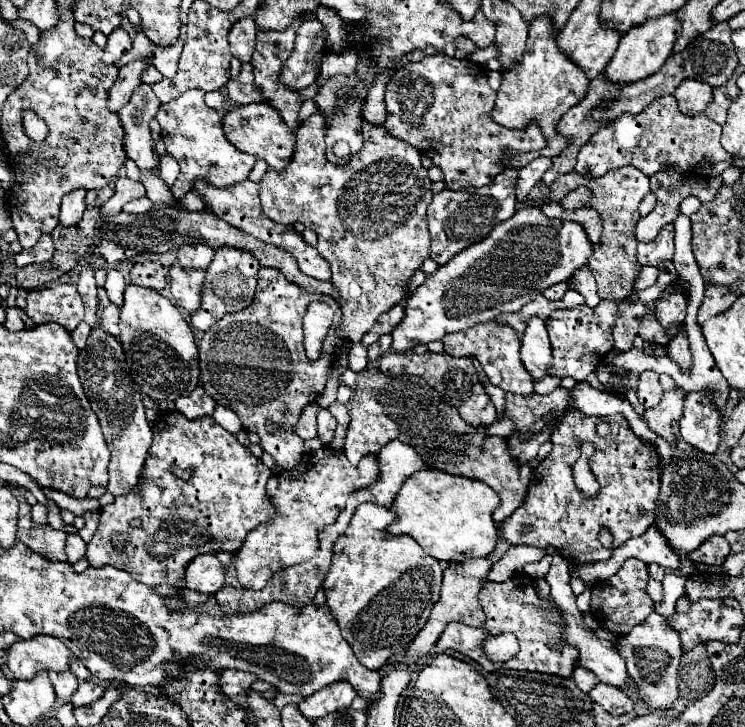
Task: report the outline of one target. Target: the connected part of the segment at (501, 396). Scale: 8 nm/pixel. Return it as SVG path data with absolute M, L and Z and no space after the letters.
M481 373L481 381L485 383L487 391L489 391L489 397L493 399L493 405L497 409L497 421L503 419L503 411L505 411L505 393L499 389L499 387L493 387L487 379L485 379L485 373Z

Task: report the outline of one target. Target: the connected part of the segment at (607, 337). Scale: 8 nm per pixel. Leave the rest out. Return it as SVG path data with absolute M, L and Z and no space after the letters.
M601 301L595 309L581 305L569 311L555 311L547 319L547 331L553 347L553 363L547 367L547 375L551 377L573 377L575 381L583 381L591 371L597 369L603 355L613 349L613 319L617 317L619 301Z

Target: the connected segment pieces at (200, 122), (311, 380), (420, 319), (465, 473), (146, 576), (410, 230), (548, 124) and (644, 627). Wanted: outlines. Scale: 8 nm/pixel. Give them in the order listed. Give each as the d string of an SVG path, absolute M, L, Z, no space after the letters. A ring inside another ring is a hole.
M185 91L185 95L173 99L173 103L165 103L159 107L157 121L161 125L161 137L167 147L167 151L177 159L181 175L173 183L171 191L175 199L183 199L183 195L197 183L205 181L213 187L225 189L235 183L241 183L249 177L255 157L241 153L237 147L233 147L223 131L221 131L221 117L215 109L207 107L203 101L205 93L203 91Z
M261 267L259 269L259 283L257 291L253 297L253 305L249 305L245 311L225 315L221 321L217 321L201 339L199 345L199 365L201 365L201 385L211 395L219 405L229 407L231 411L237 413L237 417L243 423L245 431L253 431L261 437L261 447L265 453L269 453L281 469L293 469L303 457L305 457L305 447L303 439L295 435L295 431L267 431L267 421L273 421L273 425L283 427L283 423L295 427L301 411L305 405L315 403L321 391L325 389L329 369L335 363L335 357L339 349L345 345L345 339L327 339L323 353L317 361L307 359L305 349L303 349L303 315L309 303L313 301L323 301L327 303L333 311L339 313L337 303L333 303L327 295L313 295L307 291L301 291L295 283L289 283L281 271L273 271L273 267Z
M523 207L505 223L499 223L489 237L473 247L455 255L449 263L441 265L435 273L427 275L425 283L417 289L417 293L407 297L407 309L403 321L393 329L391 347L397 353L411 351L419 343L439 341L447 333L465 331L477 323L493 321L499 313L513 313L519 311L525 303L533 301L537 293L543 293L547 287L567 281L591 255L591 243L585 239L585 231L581 231L579 223L561 223L559 219L549 219L541 215L537 207Z
M379 369L357 373L357 387L351 401L351 423L347 427L343 453L357 467L365 455L377 455L389 441L399 439L417 449L427 465L459 477L469 477L489 485L501 499L493 511L493 521L501 523L509 517L507 475L505 475L505 437L489 435L487 425L473 427L461 419L459 411L449 405L425 379L415 375L389 377Z
M179 411L161 413L153 423L153 445L149 449L143 479L135 491L125 497L117 497L115 503L101 509L101 521L87 543L87 561L91 567L113 565L117 569L133 575L135 581L147 585L149 589L163 599L169 599L165 607L169 611L177 611L183 607L179 591L185 587L185 567L203 553L217 551L237 551L245 537L261 523L273 517L273 503L265 493L267 479L271 477L271 469L267 469L257 457L251 455L247 447L243 447L235 435L225 431L221 425L213 421L213 417L199 417L197 421L187 421ZM171 467L179 467L181 471L189 471L189 479L179 479L171 473ZM139 519L141 527L133 529L131 521ZM123 531L131 537L131 543L119 553L111 545L111 533Z
M313 113L295 129L295 151L289 167L283 171L267 169L259 181L259 199L263 213L281 225L303 223L319 235L319 253L329 261L333 271L333 285L339 289L343 321L335 329L337 337L361 341L361 337L375 325L377 317L389 311L407 295L411 275L429 257L429 231L425 211L433 197L427 169L421 167L421 155L409 143L393 139L383 127L363 123L365 149L351 157L345 165L333 165L325 159L325 117Z
M537 19L537 23L531 23L523 61L515 69L503 73L501 89L497 91L497 101L491 111L491 119L507 129L525 129L529 123L537 123L547 139L547 147L529 153L507 153L503 167L523 169L537 157L559 155L567 139L557 135L555 125L559 123L563 113L567 113L573 105L577 105L585 97L587 87L589 81L585 73L557 49L555 35L549 35L549 23L545 23L545 19Z
M657 613L649 615L645 623L637 625L633 631L629 631L623 637L617 637L613 641L613 647L625 659L627 675L637 687L639 699L653 711L673 709L679 697L677 669L681 659L681 641L677 639L677 631L671 631L671 627L667 625L667 619L663 619Z

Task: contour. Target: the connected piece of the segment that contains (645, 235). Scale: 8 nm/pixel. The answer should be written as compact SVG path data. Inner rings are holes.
M671 167L663 169L663 171L651 175L649 179L651 179L651 191L657 197L657 205L655 205L655 209L645 219L639 219L639 223L635 227L635 237L641 243L651 243L657 237L657 233L659 233L659 229L663 225L673 223L677 219L677 215L679 215L679 203L685 197L693 195L693 197L697 197L703 203L705 201L713 201L713 197L717 197L719 187L721 187L721 175L717 175L717 177L701 177L697 173L679 173L675 167L673 169Z

